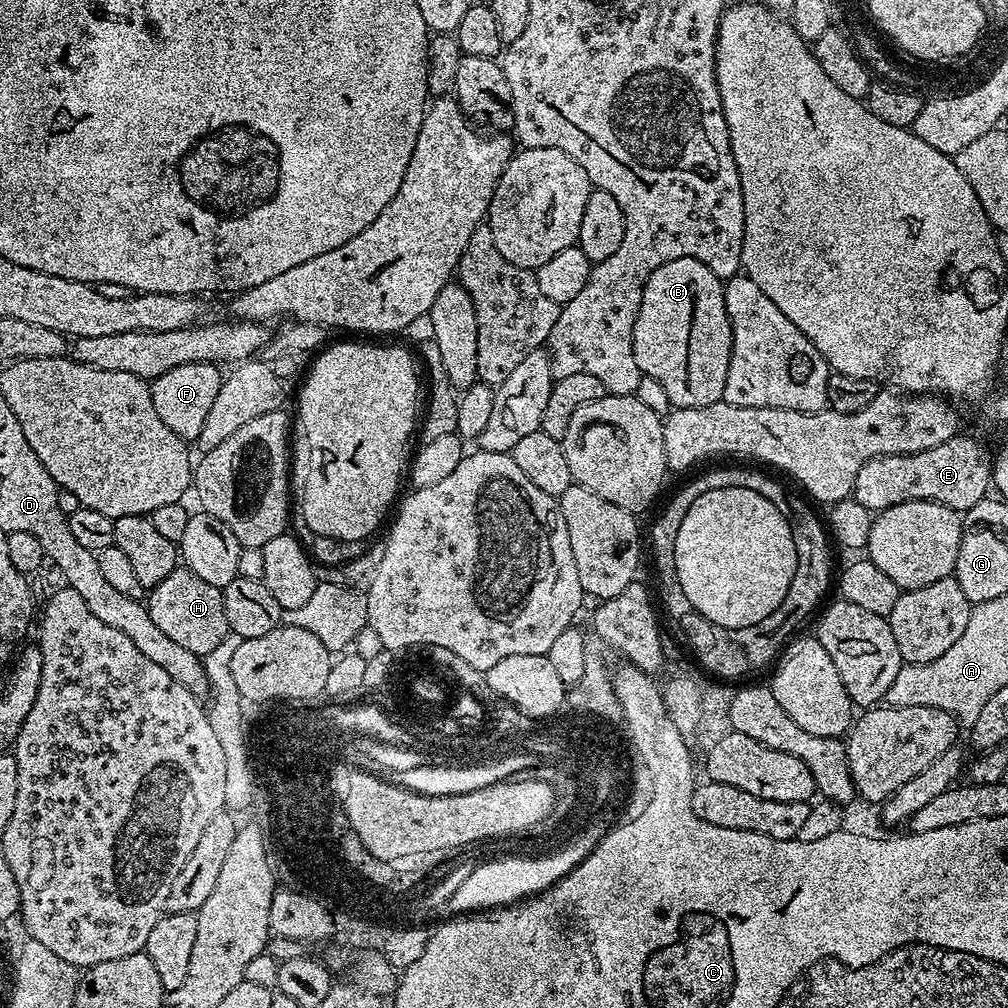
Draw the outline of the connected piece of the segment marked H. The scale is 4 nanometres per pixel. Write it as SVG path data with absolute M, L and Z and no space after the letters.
M183 566L177 567L147 593L146 607L154 626L170 635L188 651L197 654L214 650L230 631L223 591L210 586L210 582L202 582L202 578Z

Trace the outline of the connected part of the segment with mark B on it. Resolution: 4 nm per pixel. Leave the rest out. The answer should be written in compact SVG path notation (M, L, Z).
M674 258L655 268L642 290L632 345L640 375L654 378L666 390L672 408L721 403L732 349L724 281L694 258Z

